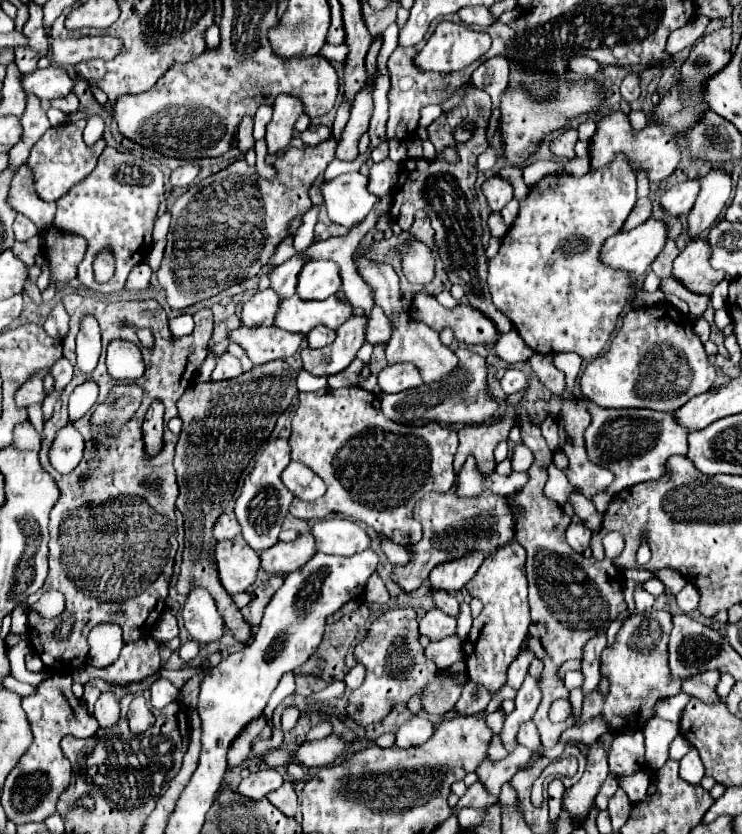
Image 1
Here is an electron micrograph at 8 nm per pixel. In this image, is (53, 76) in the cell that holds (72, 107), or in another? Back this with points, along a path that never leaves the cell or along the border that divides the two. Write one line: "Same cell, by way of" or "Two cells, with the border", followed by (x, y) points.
Two cells, with the border (51, 101), (56, 100), (57, 98), (65, 97), (66, 95), (68, 95), (68, 93), (73, 92)

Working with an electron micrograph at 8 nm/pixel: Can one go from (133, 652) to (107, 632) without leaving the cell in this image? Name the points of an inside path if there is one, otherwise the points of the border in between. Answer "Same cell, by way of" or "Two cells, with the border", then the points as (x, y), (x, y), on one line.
Two cells, with the border (88, 663), (97, 668), (112, 665), (120, 656), (125, 643)

